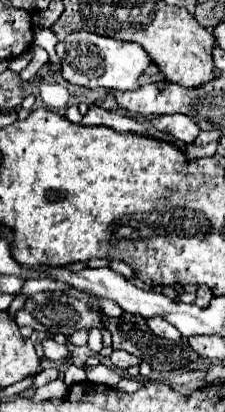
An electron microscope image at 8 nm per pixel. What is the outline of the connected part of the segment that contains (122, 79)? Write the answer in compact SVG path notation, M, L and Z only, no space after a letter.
M80 31L70 33L62 43L56 45L56 53L62 59L62 75L66 81L82 87L104 87L104 89L118 89L118 91L132 91L140 83L140 73L144 73L144 67L148 67L152 61L144 49L136 43L124 43L116 41L112 37L102 37L96 33Z

